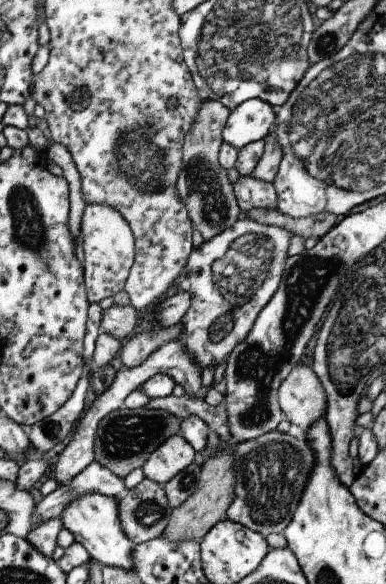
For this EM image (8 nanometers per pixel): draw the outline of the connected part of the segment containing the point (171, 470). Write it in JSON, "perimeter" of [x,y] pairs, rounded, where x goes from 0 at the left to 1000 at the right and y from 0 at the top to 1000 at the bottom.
{"perimeter":[[[464,743],[402,769],[368,798],[373,818],[422,834],[459,810],[503,793],[505,769]]]}

